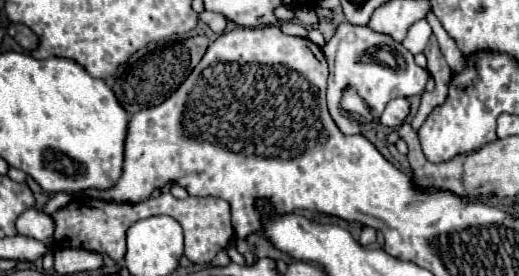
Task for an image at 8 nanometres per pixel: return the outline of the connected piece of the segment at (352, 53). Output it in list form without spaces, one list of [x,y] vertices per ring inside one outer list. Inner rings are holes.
[[[340,23],[336,27],[334,37],[322,47],[326,61],[330,65],[330,77],[328,77],[328,109],[336,125],[344,135],[356,135],[362,133],[370,127],[374,127],[386,107],[386,103],[392,97],[414,97],[424,91],[424,85],[428,81],[428,71],[418,67],[414,63],[414,55],[406,51],[406,47],[390,35],[382,35],[378,31],[370,31],[368,25],[350,25],[350,23]],[[352,87],[358,91],[358,95],[366,101],[372,113],[372,121],[368,125],[358,123],[352,119],[350,113],[340,109],[340,99],[342,93]]]

